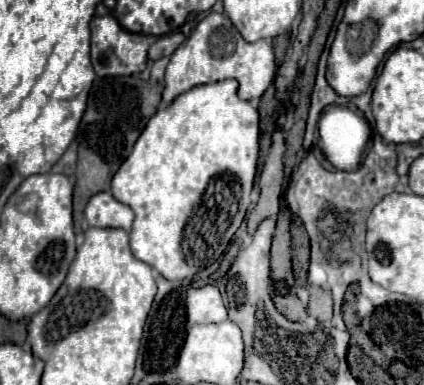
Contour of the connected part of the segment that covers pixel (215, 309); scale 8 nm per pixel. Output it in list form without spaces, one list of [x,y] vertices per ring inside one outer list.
[[[217,286],[189,288],[185,306],[189,324],[211,324],[227,320],[227,308]]]

